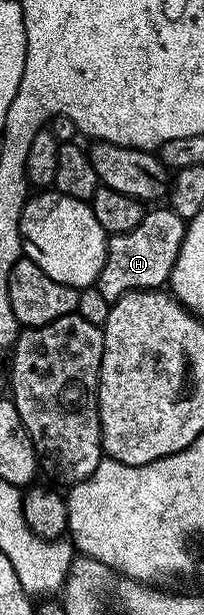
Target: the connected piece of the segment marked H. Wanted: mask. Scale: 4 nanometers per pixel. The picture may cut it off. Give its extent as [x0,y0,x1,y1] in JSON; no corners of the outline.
[95,208,185,303]

